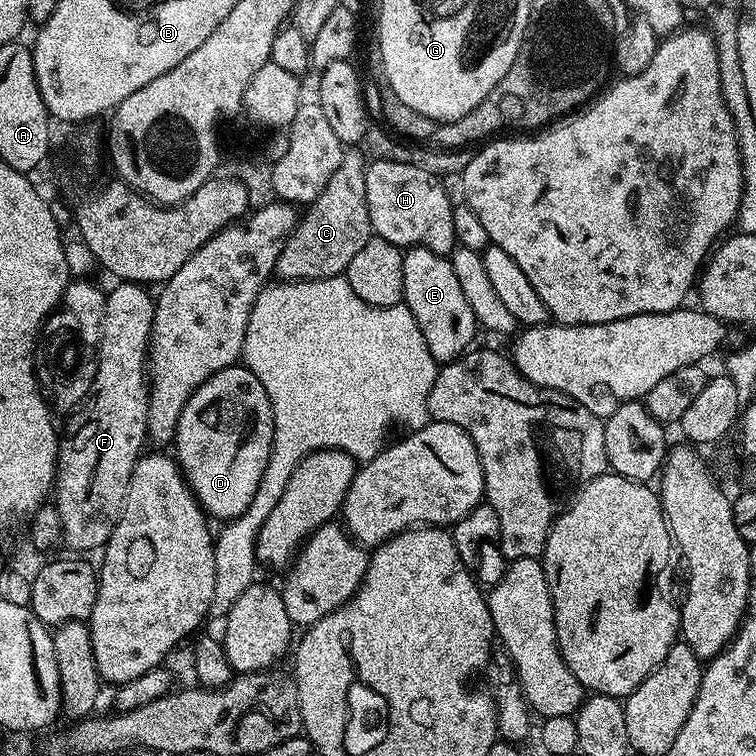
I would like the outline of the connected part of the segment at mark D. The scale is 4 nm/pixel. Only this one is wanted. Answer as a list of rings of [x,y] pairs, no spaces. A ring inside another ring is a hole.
[[[233,366],[218,370],[182,406],[182,414],[178,418],[178,426],[174,437],[174,459],[184,474],[184,480],[192,490],[192,495],[200,503],[209,517],[217,516],[220,522],[233,520],[240,516],[254,502],[254,494],[262,482],[262,474],[268,465],[272,453],[274,438],[274,414],[272,403],[262,390],[262,382],[254,378],[249,368]]]

